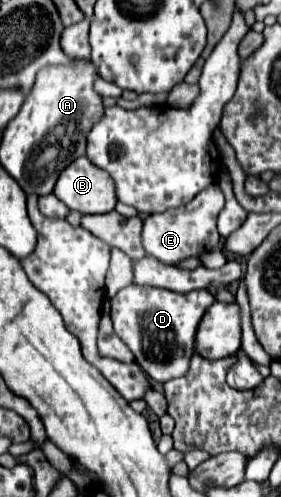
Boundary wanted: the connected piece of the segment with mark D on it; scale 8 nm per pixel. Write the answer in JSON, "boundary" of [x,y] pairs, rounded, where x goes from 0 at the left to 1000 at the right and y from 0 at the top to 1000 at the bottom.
{"boundary":[[[456,573],[399,602],[399,646],[413,674],[463,698],[505,746],[562,771],[648,759],[690,714],[690,674],[719,630],[762,610],[733,581],[619,590],[598,581],[534,581],[520,573]]]}

